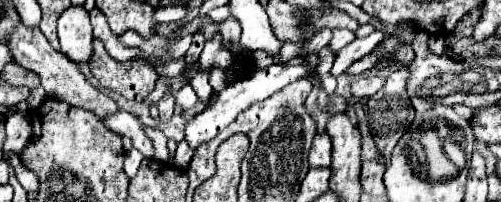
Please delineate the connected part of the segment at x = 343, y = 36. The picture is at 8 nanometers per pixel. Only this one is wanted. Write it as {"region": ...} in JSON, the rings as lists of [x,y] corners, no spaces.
{"region":[[[332,30],[332,40],[330,40],[328,48],[330,48],[334,54],[338,54],[338,52],[340,52],[344,46],[348,46],[354,38],[356,38],[356,36],[354,36],[354,32],[350,32],[350,30]]]}

